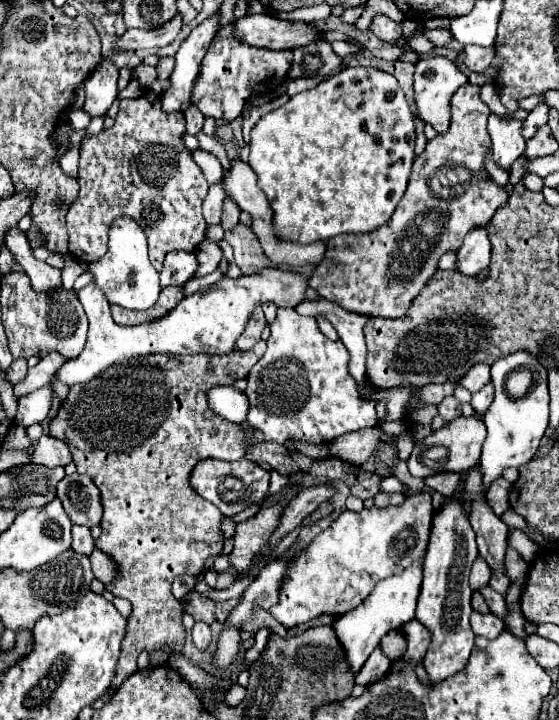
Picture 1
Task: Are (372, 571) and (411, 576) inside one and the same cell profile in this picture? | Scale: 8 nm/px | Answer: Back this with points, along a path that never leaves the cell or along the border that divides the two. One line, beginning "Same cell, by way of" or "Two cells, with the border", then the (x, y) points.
Two cells, with the border (336, 617), (352, 612), (352, 609), (355, 609), (380, 581), (393, 577), (396, 573), (401, 573), (406, 567), (417, 561), (417, 558), (424, 558)

